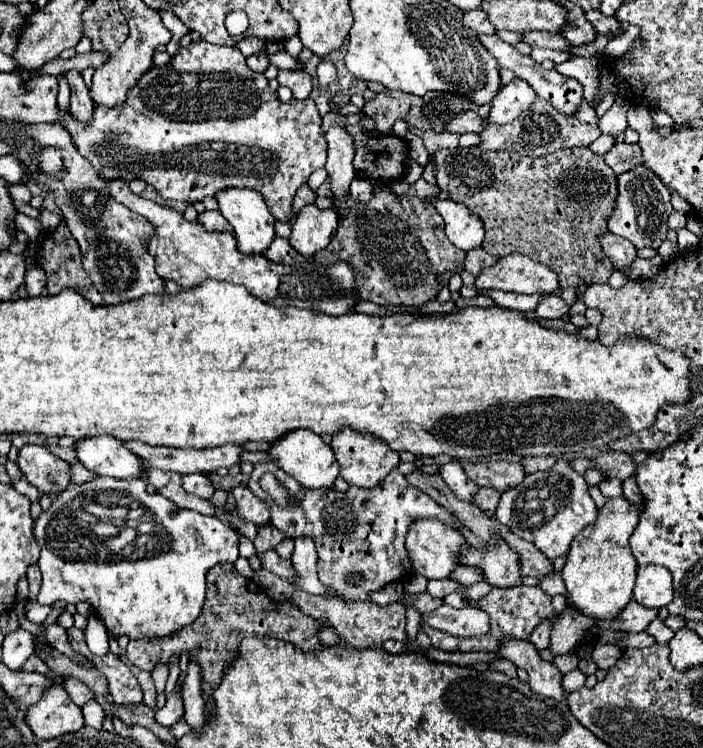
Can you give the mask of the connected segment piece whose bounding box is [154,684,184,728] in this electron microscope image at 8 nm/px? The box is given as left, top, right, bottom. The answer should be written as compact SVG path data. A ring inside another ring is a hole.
M176 684L174 692L172 692L172 694L168 696L168 700L166 700L166 706L156 710L154 720L156 720L160 726L170 728L170 726L176 724L182 716L184 716L184 710L182 710L182 694L180 694L180 684Z

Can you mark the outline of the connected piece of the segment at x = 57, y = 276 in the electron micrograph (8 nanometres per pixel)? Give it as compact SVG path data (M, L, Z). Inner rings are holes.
M60 224L54 232L46 232L42 236L42 248L38 254L38 264L46 272L46 292L48 294L60 294L64 288L72 288L78 294L82 294L84 298L88 298L92 304L96 304L96 306L102 304L100 292L92 286L90 278L86 276L86 272L82 268L78 242L72 238L72 234L68 232L68 228L64 224Z

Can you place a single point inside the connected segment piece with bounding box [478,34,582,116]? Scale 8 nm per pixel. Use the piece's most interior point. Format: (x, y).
(563, 93)

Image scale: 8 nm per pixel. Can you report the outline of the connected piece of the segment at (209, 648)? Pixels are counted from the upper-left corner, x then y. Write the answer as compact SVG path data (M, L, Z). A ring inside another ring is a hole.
M218 564L208 572L206 580L206 600L196 622L188 624L188 628L180 628L180 632L172 632L168 640L132 640L126 648L126 658L130 664L152 672L156 664L168 664L170 656L180 656L182 652L190 652L190 660L196 660L202 666L202 692L206 698L206 706L210 710L210 694L220 684L228 662L234 660L236 650L246 637L270 637L290 642L302 650L318 650L322 648L316 632L322 622L312 620L302 614L288 602L276 602L264 590L256 586L252 580L244 580L244 576L234 568L234 564Z

